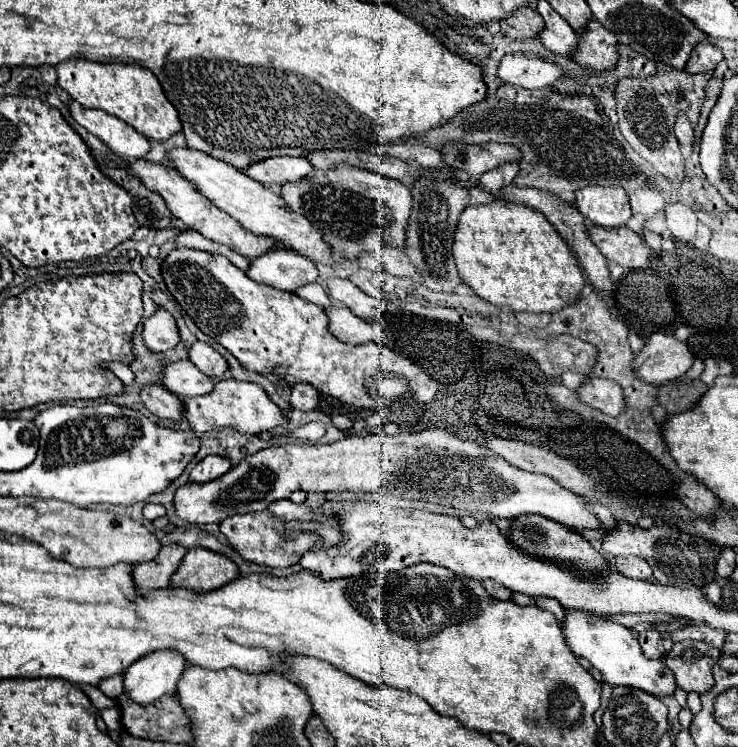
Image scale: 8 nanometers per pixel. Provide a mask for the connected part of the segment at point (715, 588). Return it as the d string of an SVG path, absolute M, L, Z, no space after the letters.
M712 581L706 587L710 587L710 589L706 589L706 599L722 609L722 581Z

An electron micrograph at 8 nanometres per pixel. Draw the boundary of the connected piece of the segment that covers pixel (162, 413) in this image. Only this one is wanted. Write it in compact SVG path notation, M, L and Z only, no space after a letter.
M148 383L142 389L142 401L144 407L154 413L160 419L168 419L168 421L180 421L184 417L184 405L178 397L174 397L168 389L164 389L162 385L154 385Z

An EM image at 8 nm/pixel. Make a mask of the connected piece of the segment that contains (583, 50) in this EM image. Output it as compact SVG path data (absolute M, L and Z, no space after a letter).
M590 19L588 27L578 33L574 61L578 61L582 67L594 69L594 73L612 69L614 61L618 61L616 43L616 37L608 29L598 25L596 19Z

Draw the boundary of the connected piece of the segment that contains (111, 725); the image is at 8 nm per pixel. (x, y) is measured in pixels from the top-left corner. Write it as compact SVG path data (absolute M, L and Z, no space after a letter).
M102 709L100 715L102 715L104 723L108 725L108 729L112 729L112 731L120 731L120 715L118 715L116 709Z

